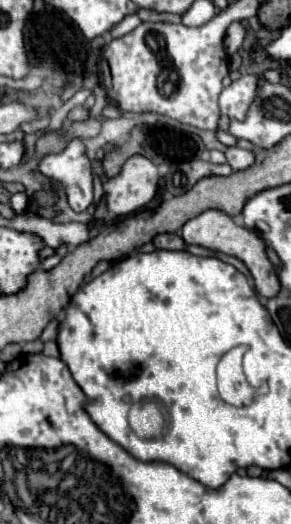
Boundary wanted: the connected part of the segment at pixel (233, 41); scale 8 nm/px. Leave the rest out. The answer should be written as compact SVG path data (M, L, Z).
M234 22L234 24L228 28L226 38L224 38L224 46L226 46L228 54L236 54L236 52L238 52L238 48L240 48L240 44L242 44L242 40L244 40L244 34L246 34L246 30L244 30L244 26L242 26L240 22Z

